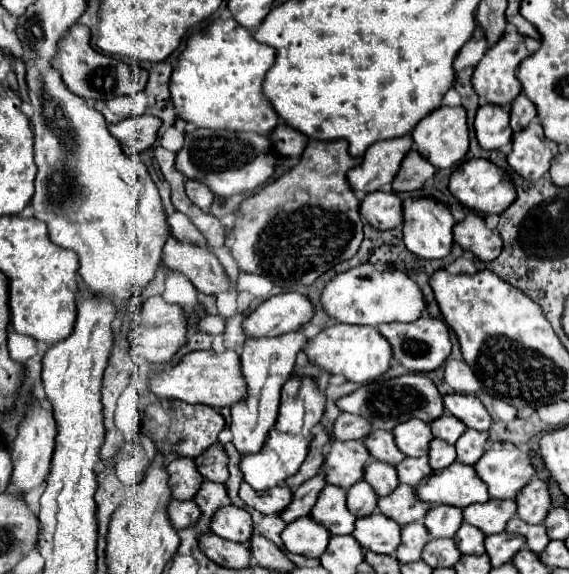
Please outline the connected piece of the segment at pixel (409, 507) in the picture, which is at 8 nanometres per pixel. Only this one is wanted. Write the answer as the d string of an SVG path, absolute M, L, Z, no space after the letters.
M400 484L392 494L378 500L378 510L384 516L394 518L400 526L424 520L430 508L432 504L420 500L416 496L416 490L406 484Z

